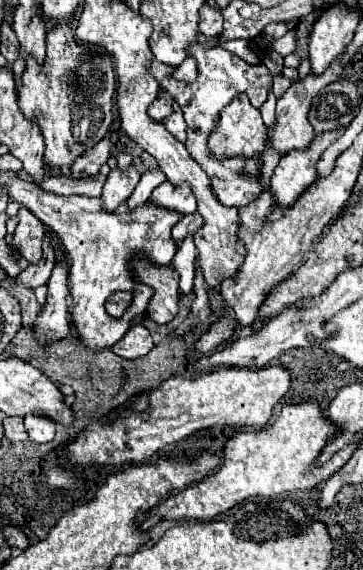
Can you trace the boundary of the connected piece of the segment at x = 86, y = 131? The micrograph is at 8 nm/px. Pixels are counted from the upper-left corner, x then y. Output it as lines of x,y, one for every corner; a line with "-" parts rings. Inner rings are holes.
57,24
55,30
47,34
47,56
39,66
33,58
27,60
27,68
23,72
23,82
19,86
19,108
41,128
45,138
45,164
49,168
73,166
73,160
87,152
95,142
105,136
105,124
113,122
113,96
115,96
115,72
111,58
101,52
97,46
81,46
77,44
73,30
67,24

